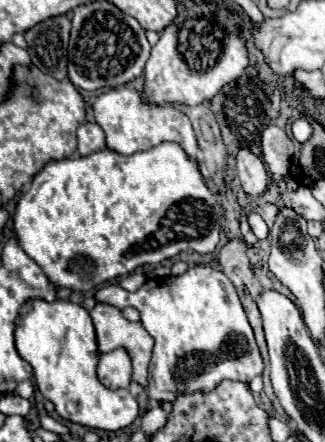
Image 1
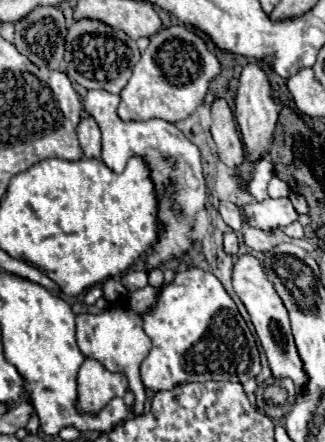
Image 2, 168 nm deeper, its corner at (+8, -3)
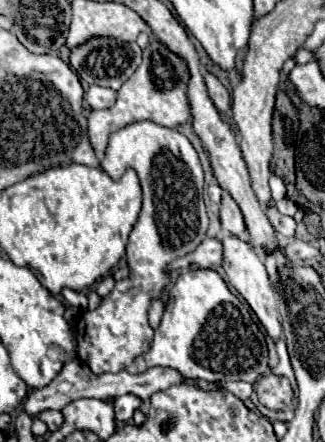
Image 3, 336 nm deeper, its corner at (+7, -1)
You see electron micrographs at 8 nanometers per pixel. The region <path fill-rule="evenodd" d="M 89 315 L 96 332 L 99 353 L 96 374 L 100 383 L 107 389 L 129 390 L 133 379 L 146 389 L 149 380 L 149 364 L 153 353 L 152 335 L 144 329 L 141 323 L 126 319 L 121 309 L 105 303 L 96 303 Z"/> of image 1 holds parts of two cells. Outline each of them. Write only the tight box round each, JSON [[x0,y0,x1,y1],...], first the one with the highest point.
[[89,303,154,389],[96,349,133,390]]

